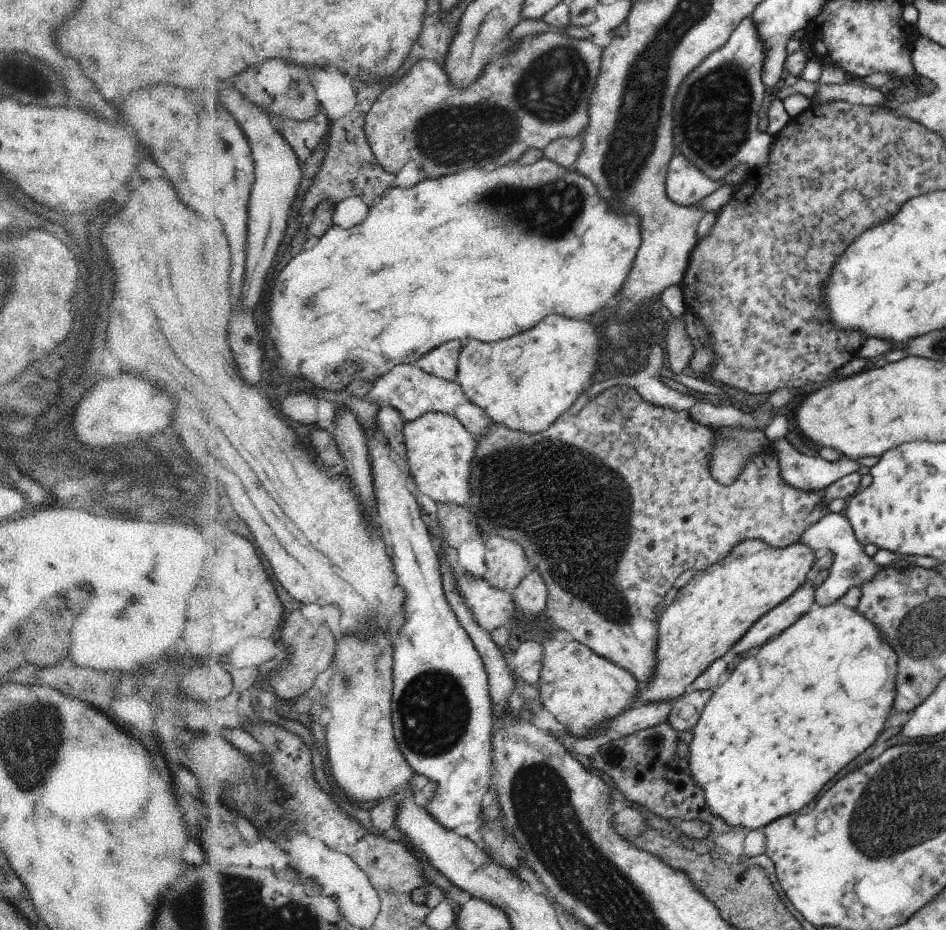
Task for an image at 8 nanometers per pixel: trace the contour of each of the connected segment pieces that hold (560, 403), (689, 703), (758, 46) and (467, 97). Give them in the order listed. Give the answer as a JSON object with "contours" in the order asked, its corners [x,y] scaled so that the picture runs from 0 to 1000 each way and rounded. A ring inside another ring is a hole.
{"contours":[[[[584,338],[584,342],[575,342],[571,351],[564,351],[562,355],[556,355],[545,363],[535,363],[533,368],[512,370],[507,366],[497,366],[497,368],[493,366],[484,385],[482,410],[488,415],[493,428],[510,439],[514,447],[518,447],[518,452],[539,462],[561,467],[572,466],[581,461],[596,444],[611,439],[605,434],[626,409],[632,370],[634,370],[634,361],[619,344],[603,344]]],[[[727,742],[720,749],[708,755],[706,766],[706,781],[712,785],[730,785],[736,781],[742,761],[746,759],[748,751],[753,748],[753,742],[742,744]]],[[[791,18],[774,35],[773,43],[726,84],[715,104],[715,159],[727,174],[752,191],[757,203],[780,176],[808,178],[815,168],[819,146],[814,146],[810,140],[801,140],[801,120],[810,99],[803,77],[808,80],[811,67],[812,45],[808,45],[799,19]]],[[[576,34],[566,38],[556,39],[554,43],[548,45],[548,49],[539,52],[533,56],[524,67],[514,69],[510,80],[501,86],[501,90],[493,95],[482,95],[480,90],[476,92],[476,80],[469,69],[461,65],[446,65],[442,67],[433,80],[428,81],[422,88],[415,89],[414,92],[407,95],[402,103],[393,113],[389,127],[387,127],[387,144],[389,151],[395,159],[395,166],[402,174],[402,161],[397,161],[397,153],[393,153],[393,123],[397,123],[397,114],[402,110],[419,108],[416,114],[410,118],[419,118],[429,127],[427,133],[429,140],[425,140],[427,148],[436,155],[438,159],[442,157],[444,170],[442,178],[452,187],[452,192],[464,192],[469,189],[476,189],[486,184],[501,181],[514,181],[516,184],[527,182],[538,174],[547,175],[552,166],[558,159],[571,159],[575,161],[584,151],[588,148],[605,148],[611,146],[619,135],[622,135],[622,114],[624,114],[624,103],[630,92],[630,82],[633,82],[633,74],[636,73],[637,53],[630,49],[625,42],[609,43],[600,41],[588,34]],[[564,71],[567,71],[567,120],[564,120]],[[581,71],[584,80],[596,80],[594,86],[584,86],[584,103],[581,103]],[[615,71],[617,71],[617,112],[615,112]],[[598,75],[600,75],[600,131],[598,131]]]]}

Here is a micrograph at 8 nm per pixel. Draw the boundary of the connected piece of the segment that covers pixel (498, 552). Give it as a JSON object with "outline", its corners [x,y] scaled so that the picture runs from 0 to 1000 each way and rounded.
{"outline":[[[517,576],[514,585],[514,617],[512,625],[526,630],[529,634],[543,634],[561,614],[558,598],[552,585],[531,576]]]}

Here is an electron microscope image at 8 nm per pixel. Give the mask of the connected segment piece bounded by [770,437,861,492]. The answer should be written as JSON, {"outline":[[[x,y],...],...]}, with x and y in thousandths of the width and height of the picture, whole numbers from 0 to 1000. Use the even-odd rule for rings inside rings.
{"outline":[[[831,470],[816,474],[814,486],[818,486],[818,492],[822,495],[827,516],[850,529],[868,529],[910,502],[908,496],[894,490],[889,490],[886,497],[875,497],[866,490],[846,488]]]}

